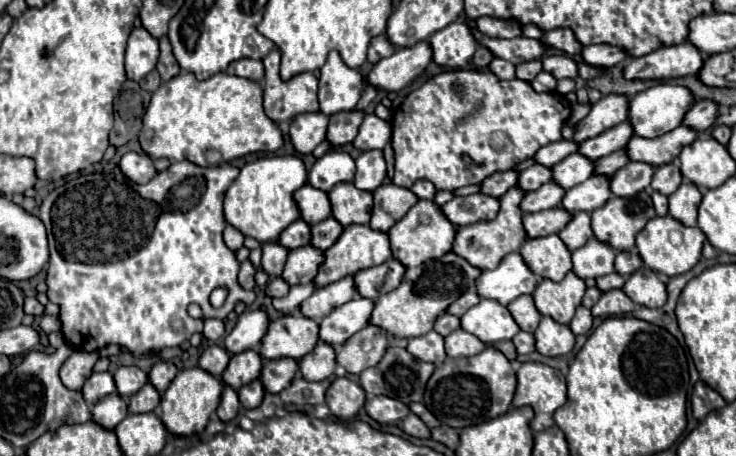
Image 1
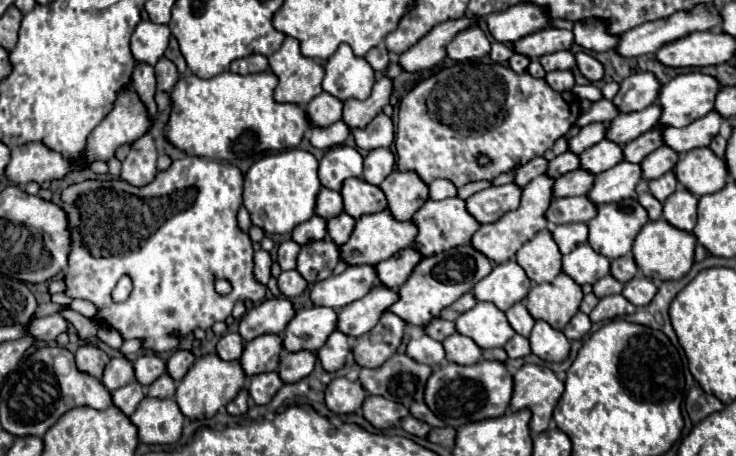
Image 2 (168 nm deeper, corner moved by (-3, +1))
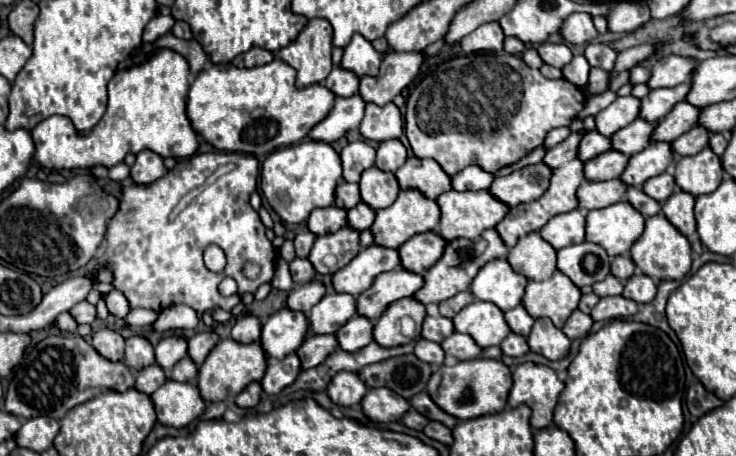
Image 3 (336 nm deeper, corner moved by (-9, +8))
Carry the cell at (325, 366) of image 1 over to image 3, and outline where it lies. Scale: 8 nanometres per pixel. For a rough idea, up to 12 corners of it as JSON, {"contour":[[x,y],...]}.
{"contour":[[356,314],[338,330],[342,350],[356,352],[374,340],[374,322]]}

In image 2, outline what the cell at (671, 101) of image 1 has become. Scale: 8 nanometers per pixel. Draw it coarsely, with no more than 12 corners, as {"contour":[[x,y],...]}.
{"contour":[[684,73],[660,87],[658,125],[686,127],[712,111],[718,81]]}

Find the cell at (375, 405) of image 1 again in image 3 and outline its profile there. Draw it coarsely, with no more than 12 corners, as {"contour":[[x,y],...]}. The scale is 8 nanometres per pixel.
{"contour":[[372,388],[362,410],[372,422],[394,422],[410,408],[388,388]]}

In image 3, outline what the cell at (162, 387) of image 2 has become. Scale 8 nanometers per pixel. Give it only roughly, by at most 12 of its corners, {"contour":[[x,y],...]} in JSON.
{"contour":[[182,358],[170,372],[178,382],[196,382],[198,366]]}

